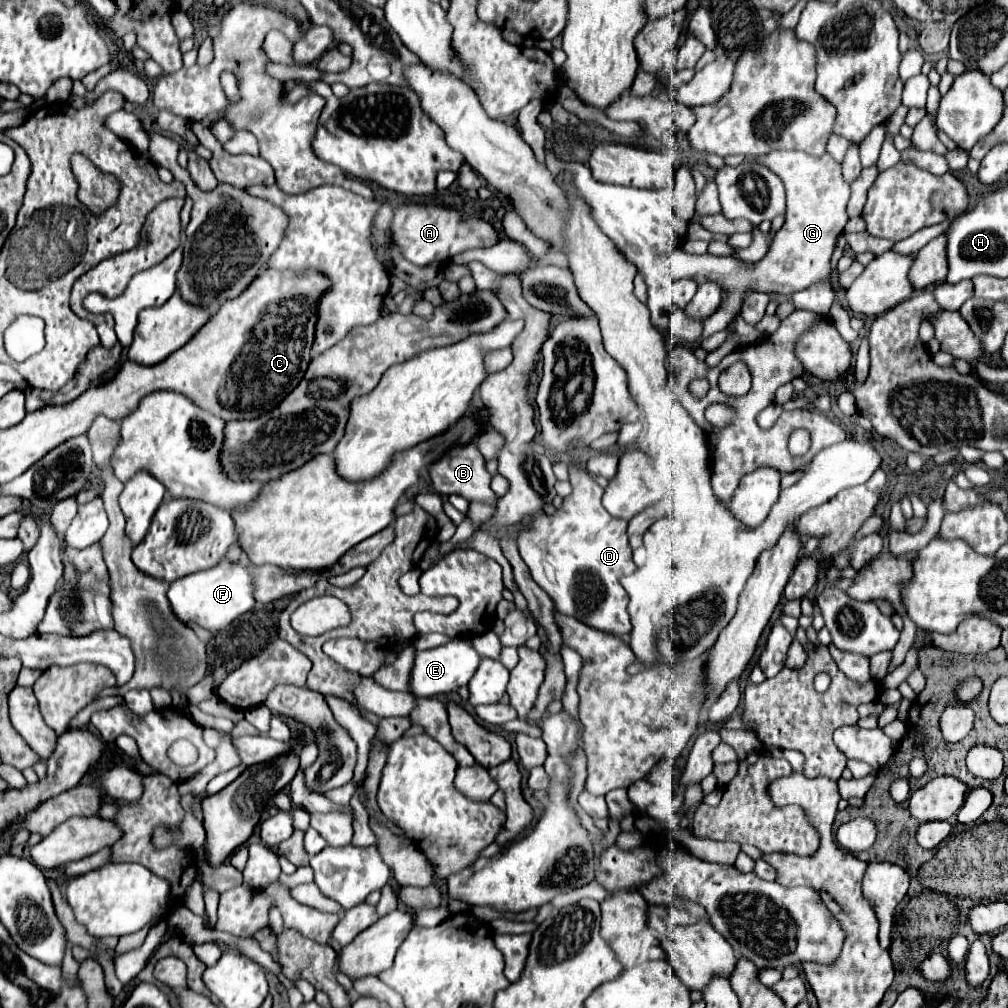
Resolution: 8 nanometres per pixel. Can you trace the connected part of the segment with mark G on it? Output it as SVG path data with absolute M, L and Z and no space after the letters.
M777 150L765 156L755 156L749 160L767 166L785 184L787 220L785 226L775 234L775 240L767 256L755 264L741 262L739 258L717 258L711 254L693 256L683 250L675 250L673 254L675 278L693 278L699 284L715 282L721 286L723 306L713 314L713 318L709 318L709 322L705 322L703 338L729 326L733 316L739 314L739 306L747 290L791 296L793 292L805 290L821 282L833 286L831 254L835 250L837 236L843 232L847 224L845 206L849 202L849 184L843 178L841 164L837 164L829 154L815 158L805 152L785 152L785 150Z

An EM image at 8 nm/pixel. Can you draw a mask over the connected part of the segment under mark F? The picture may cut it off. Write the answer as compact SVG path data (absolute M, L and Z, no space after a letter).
M223 558L217 566L209 570L201 570L171 582L167 596L173 606L173 612L185 624L195 622L211 632L223 630L229 622L233 622L237 616L255 606L255 586L249 568L251 564L247 562L229 562L227 558Z

